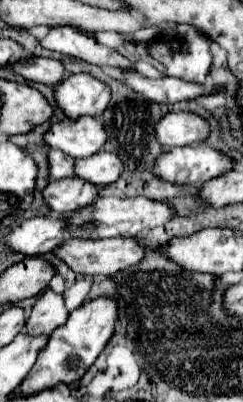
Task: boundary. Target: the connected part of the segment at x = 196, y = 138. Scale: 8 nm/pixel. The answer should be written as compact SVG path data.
M189 111L169 113L155 127L155 135L163 147L197 145L203 143L209 137L209 133L211 133L209 121Z

